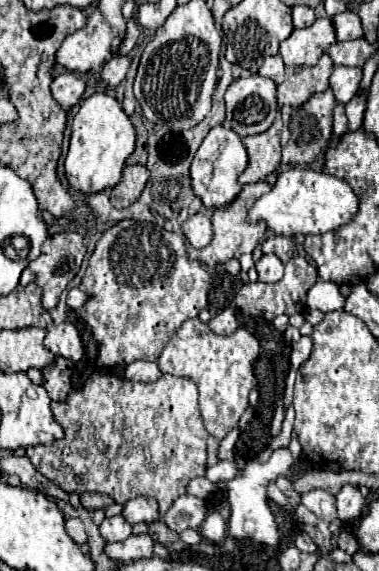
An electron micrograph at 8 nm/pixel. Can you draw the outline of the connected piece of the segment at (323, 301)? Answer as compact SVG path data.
M317 280L311 286L311 290L307 292L307 306L311 310L333 312L333 310L341 310L345 306L345 298L339 294L339 286L335 282Z

